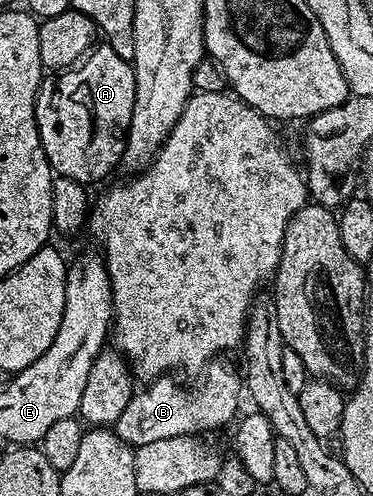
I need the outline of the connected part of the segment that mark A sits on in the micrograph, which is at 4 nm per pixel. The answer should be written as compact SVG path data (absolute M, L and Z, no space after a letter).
M107 45L94 46L80 63L70 66L65 70L69 71L63 72L62 75L53 75L50 79L48 76L48 78L42 82L41 88L37 91L37 128L39 129L39 137L41 138L41 144L45 150L45 156L49 162L49 166L53 168L57 175L71 177L80 183L92 185L92 183L99 182L100 179L107 178L113 170L118 170L121 162L121 154L125 151L125 135L129 131L131 113L135 105L135 73L133 72L132 62L123 57L119 57L119 53L115 53L115 49L111 49Z

